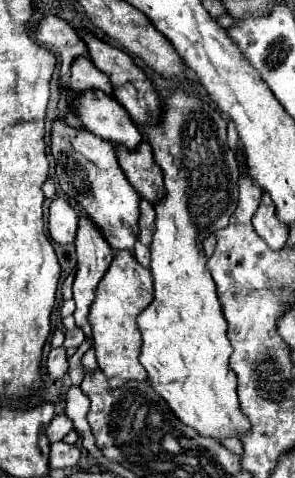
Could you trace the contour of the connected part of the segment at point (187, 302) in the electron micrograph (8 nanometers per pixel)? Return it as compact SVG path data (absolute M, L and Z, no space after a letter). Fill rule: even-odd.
M177 90L165 100L165 114L159 126L141 128L145 140L153 144L155 162L161 166L165 176L167 196L163 202L155 204L157 230L151 244L151 274L155 280L155 298L149 308L145 308L137 322L143 334L141 364L149 374L153 390L169 404L175 416L189 428L197 430L199 436L223 440L239 438L251 430L251 422L243 416L237 398L237 376L229 366L229 356L233 352L227 338L227 322L217 300L215 282L207 270L207 256L203 252L203 240L215 230L227 226L231 210L237 202L237 178L239 164L235 152L227 144L227 120L211 104L205 104L197 94Z

